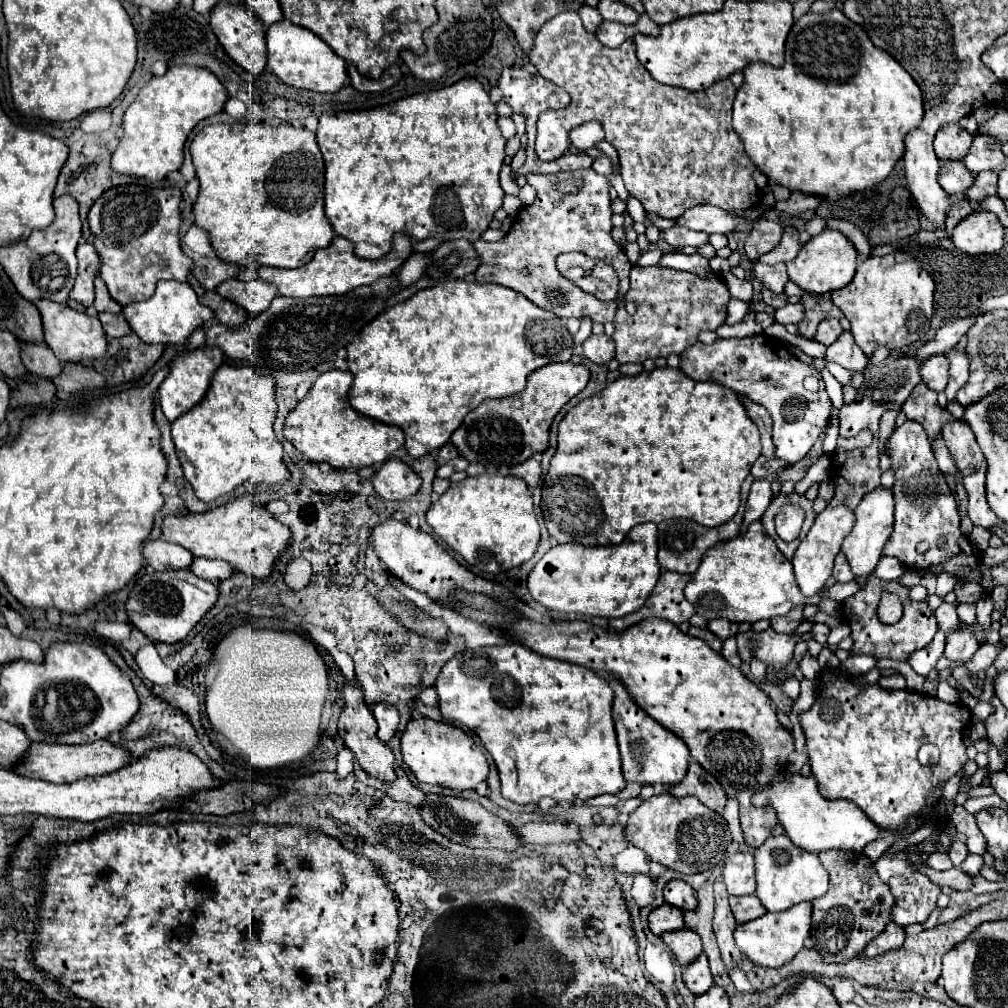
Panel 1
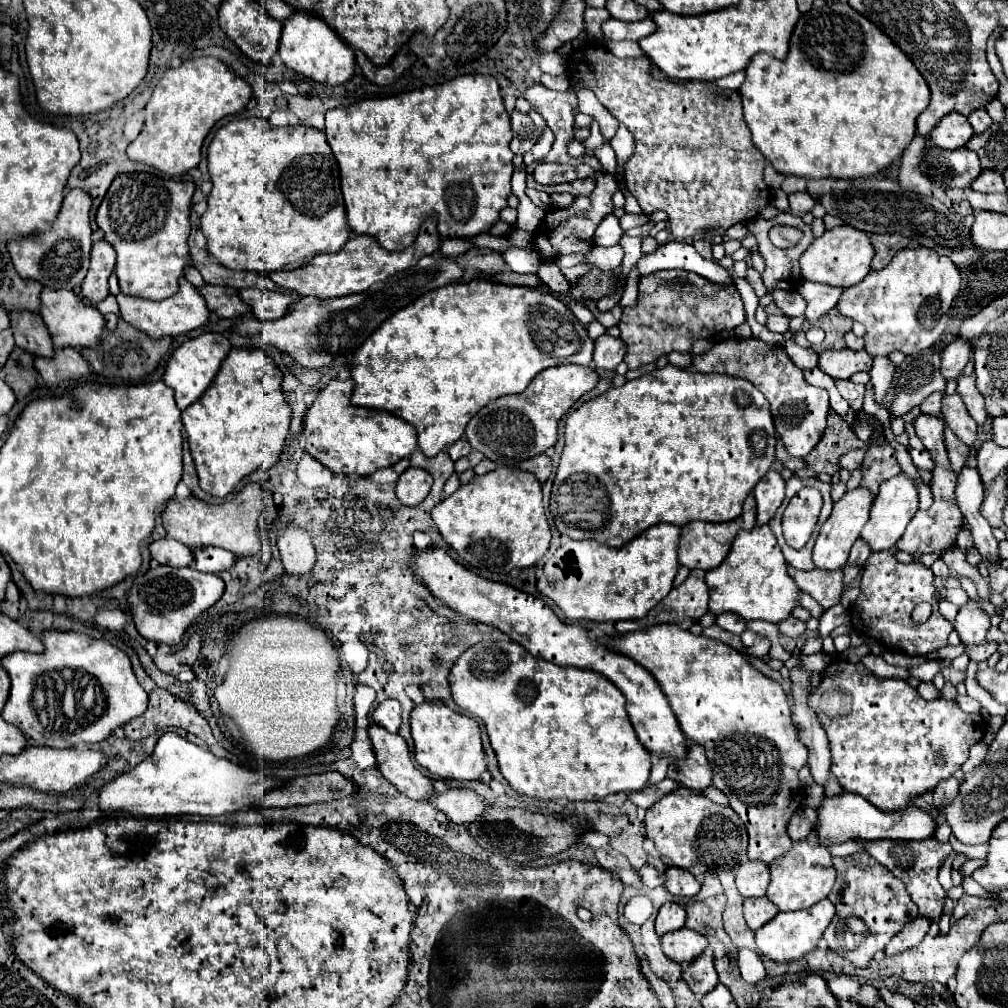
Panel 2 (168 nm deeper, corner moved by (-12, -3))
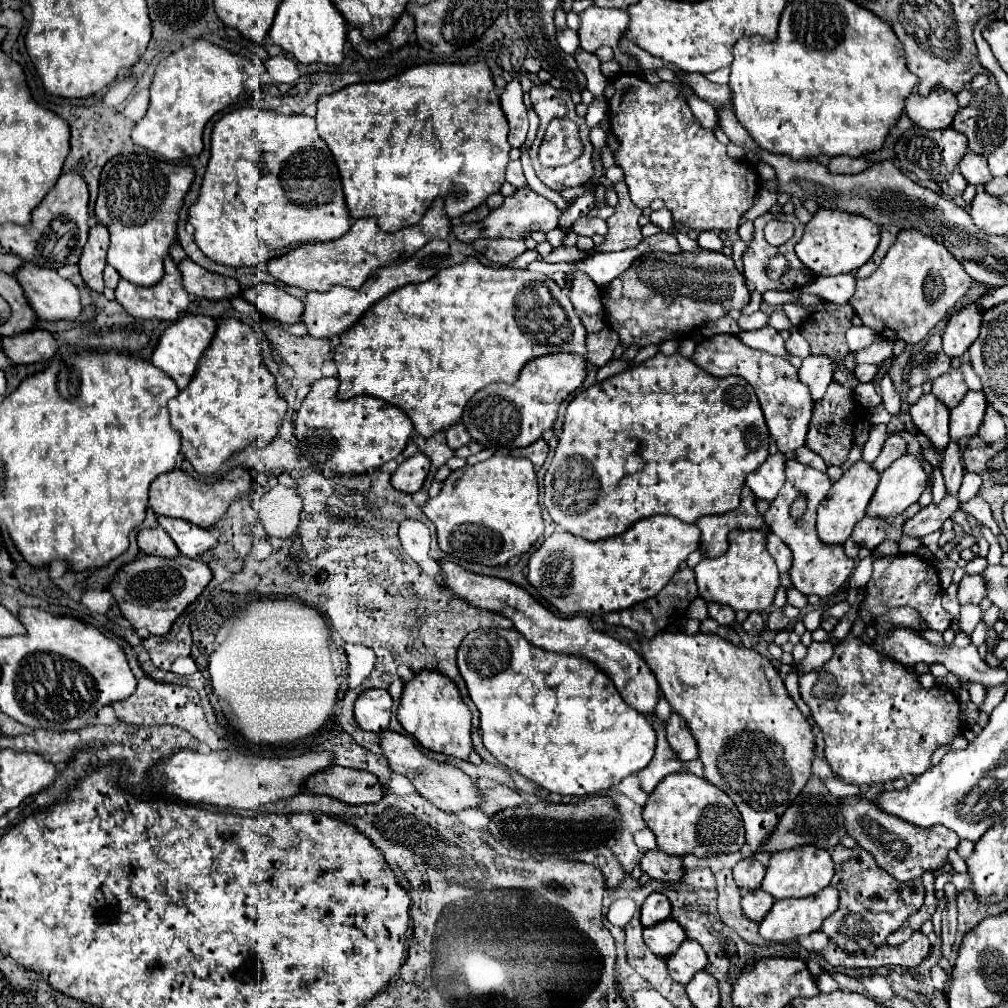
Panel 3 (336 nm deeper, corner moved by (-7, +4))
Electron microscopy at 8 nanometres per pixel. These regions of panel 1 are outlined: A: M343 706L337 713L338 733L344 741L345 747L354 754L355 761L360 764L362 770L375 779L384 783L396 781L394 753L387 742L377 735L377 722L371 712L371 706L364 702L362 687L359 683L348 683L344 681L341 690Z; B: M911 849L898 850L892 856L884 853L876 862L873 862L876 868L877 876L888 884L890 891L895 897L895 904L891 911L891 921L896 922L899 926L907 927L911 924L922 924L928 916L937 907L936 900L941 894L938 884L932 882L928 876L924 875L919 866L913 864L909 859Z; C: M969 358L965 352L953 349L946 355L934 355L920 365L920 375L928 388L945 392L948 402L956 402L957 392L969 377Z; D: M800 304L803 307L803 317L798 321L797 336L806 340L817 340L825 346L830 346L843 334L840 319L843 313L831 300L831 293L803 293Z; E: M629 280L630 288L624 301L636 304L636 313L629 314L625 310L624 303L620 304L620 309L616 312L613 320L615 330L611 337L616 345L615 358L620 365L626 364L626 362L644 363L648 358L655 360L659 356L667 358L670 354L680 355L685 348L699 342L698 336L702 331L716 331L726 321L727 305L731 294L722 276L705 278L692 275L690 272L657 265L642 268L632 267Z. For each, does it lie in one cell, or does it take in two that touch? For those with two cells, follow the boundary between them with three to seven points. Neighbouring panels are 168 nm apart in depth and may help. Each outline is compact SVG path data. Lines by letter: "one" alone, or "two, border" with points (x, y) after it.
A: one
B: one
C: two, border (946, 355), (948, 376), (945, 388), (942, 390)
D: two, border (839, 321), (836, 318), (826, 318), (817, 327), (814, 335), (815, 339)
E: one

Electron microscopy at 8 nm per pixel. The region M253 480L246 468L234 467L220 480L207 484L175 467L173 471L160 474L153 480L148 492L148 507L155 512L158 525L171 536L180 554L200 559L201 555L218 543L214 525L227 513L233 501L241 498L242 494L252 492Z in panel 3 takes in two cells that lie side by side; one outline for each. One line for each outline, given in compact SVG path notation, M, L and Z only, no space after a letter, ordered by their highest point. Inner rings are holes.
M175 467L173 471L160 474L153 480L148 492L148 507L155 512L155 515L188 520L188 523L195 524L196 527L212 529L227 513L233 501L241 498L242 494L252 492L253 480L246 468L234 467L220 480L207 484L207 482L196 480L179 467Z
M158 516L157 523L171 536L180 554L188 558L200 559L200 556L208 552L218 543L217 533L214 529L196 527L188 523L188 520L171 518L170 516Z

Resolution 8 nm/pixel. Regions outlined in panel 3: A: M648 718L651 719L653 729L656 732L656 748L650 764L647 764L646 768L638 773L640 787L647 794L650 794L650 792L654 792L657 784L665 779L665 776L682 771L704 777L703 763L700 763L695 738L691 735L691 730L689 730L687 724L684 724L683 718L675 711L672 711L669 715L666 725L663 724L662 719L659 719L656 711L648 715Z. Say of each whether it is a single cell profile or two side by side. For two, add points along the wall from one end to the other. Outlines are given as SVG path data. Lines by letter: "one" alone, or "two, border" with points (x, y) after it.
A: two, border (666, 725), (665, 736), (674, 753), (682, 760), (698, 757)

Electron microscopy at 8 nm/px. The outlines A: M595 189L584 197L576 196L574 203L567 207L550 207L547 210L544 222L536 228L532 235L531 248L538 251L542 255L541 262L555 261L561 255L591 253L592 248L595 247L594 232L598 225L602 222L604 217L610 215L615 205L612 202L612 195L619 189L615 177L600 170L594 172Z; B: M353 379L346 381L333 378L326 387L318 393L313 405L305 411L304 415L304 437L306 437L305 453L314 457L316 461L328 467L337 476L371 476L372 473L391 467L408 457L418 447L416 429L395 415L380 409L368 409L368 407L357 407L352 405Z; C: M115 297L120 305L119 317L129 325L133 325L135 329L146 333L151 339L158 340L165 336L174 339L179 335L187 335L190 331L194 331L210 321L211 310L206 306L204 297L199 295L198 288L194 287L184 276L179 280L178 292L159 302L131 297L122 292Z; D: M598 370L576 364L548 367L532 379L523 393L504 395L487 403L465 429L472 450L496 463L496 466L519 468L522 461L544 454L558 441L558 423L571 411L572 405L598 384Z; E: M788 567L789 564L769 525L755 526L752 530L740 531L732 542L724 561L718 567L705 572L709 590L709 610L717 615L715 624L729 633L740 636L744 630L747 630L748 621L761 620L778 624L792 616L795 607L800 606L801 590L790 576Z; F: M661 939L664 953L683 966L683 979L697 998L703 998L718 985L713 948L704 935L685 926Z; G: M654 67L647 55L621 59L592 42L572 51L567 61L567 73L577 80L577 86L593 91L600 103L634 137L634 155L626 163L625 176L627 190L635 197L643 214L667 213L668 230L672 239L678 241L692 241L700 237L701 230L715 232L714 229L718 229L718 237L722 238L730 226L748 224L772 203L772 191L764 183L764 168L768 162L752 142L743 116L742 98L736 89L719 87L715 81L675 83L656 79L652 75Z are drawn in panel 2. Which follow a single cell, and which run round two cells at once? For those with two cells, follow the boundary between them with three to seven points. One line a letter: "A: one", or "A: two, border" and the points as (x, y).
A: one
B: one
C: one
D: one
E: two, border (717, 616), (725, 611), (738, 614), (747, 621)
F: two, border (709, 946), (696, 957), (683, 966)
G: one

